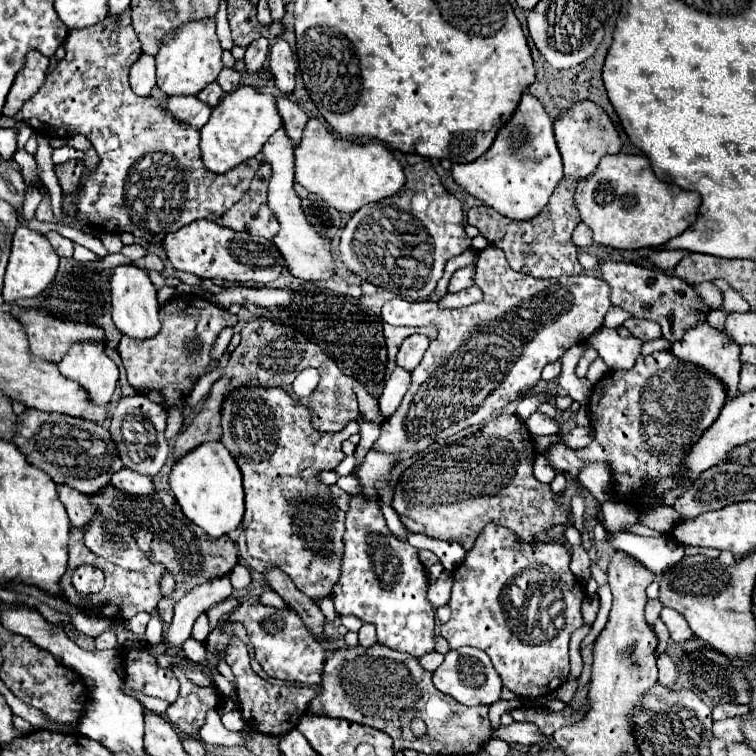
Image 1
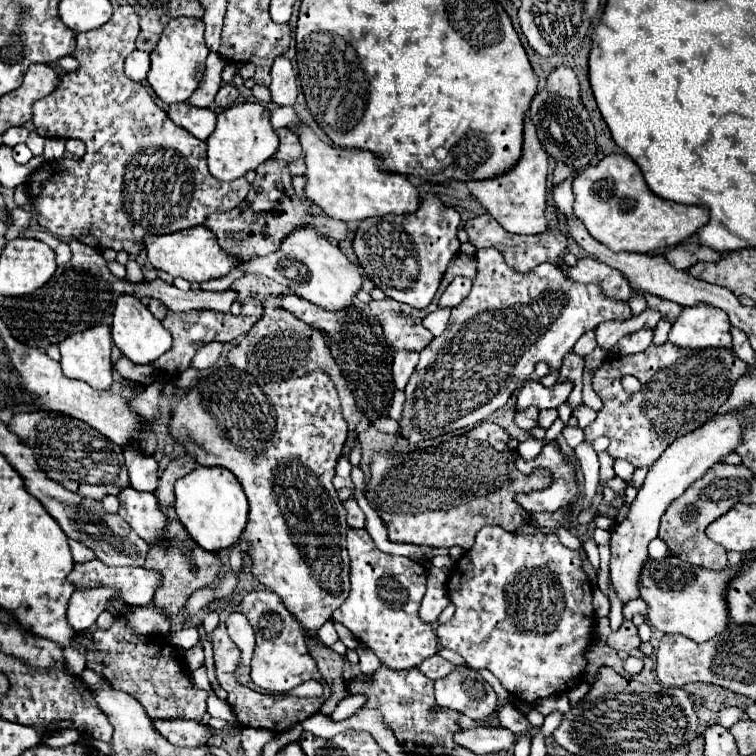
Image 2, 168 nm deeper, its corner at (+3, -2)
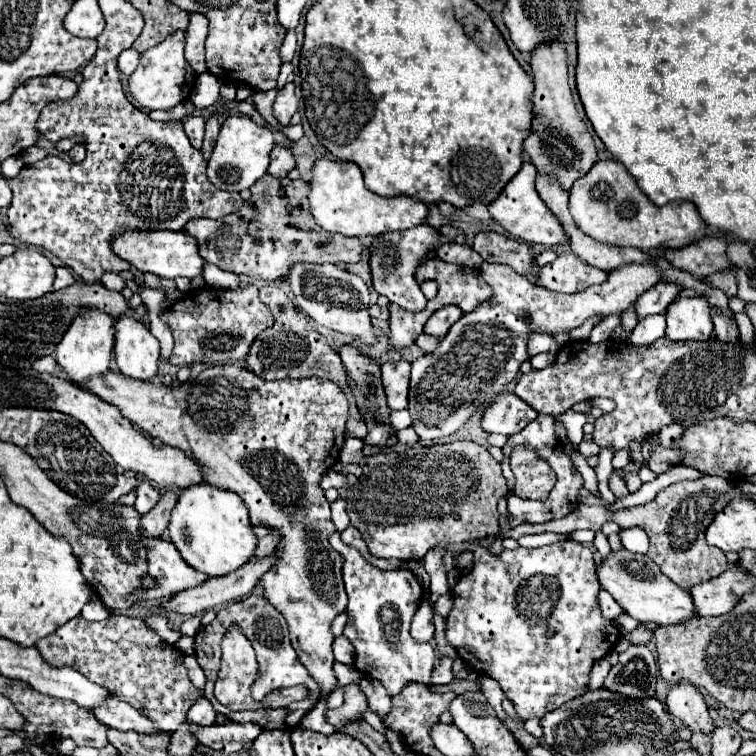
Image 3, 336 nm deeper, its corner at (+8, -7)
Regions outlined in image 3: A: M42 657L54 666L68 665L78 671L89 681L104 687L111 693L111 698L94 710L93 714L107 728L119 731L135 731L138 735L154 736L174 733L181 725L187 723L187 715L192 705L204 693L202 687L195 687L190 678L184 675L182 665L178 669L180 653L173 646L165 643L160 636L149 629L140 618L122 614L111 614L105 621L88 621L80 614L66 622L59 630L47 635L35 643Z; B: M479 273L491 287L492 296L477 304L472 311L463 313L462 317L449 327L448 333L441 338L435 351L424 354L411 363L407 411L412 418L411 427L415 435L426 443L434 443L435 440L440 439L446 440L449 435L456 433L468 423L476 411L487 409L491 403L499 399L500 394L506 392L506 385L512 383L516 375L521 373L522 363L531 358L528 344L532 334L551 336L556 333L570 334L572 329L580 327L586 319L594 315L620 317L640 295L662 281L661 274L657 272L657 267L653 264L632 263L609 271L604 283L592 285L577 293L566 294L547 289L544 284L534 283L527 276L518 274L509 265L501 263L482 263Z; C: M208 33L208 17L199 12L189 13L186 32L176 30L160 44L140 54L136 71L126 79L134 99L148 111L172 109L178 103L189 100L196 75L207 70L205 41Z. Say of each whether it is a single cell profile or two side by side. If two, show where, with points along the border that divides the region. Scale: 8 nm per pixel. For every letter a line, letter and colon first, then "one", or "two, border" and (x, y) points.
A: two, border (111, 696), (114, 695), (134, 706), (164, 732)
B: one
C: two, border (185, 32), (184, 55), (196, 74)

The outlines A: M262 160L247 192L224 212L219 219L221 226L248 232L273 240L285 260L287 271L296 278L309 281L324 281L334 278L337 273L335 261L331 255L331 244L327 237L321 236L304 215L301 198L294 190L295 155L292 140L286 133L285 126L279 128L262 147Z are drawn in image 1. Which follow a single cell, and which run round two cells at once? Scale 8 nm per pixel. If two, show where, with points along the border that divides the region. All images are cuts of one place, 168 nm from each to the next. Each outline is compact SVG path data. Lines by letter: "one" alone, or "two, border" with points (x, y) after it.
A: two, border (264, 162), (270, 166), (266, 201), (278, 222), (278, 230), (273, 239)

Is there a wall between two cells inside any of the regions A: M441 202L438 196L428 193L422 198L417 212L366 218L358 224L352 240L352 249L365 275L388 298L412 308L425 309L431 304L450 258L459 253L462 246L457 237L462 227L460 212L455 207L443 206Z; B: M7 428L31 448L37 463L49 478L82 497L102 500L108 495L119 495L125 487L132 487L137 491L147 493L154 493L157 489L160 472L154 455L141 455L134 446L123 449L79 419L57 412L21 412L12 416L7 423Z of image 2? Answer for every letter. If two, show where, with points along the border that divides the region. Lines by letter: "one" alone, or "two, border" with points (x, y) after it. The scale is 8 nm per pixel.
A: one
B: two, border (124, 449), (123, 455), (130, 486)

